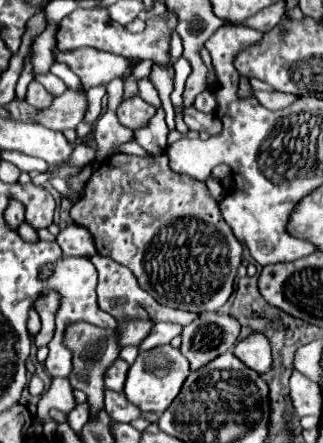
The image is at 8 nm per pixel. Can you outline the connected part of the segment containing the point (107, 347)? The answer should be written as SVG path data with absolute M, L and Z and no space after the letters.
M71 324L67 326L63 334L63 344L71 350L73 354L73 372L69 376L71 386L83 390L89 398L87 402L91 404L91 418L103 408L103 398L105 398L105 386L103 386L103 376L107 368L113 364L113 360L119 358L119 348L117 340L113 340L113 332L97 326L87 326L87 324Z

